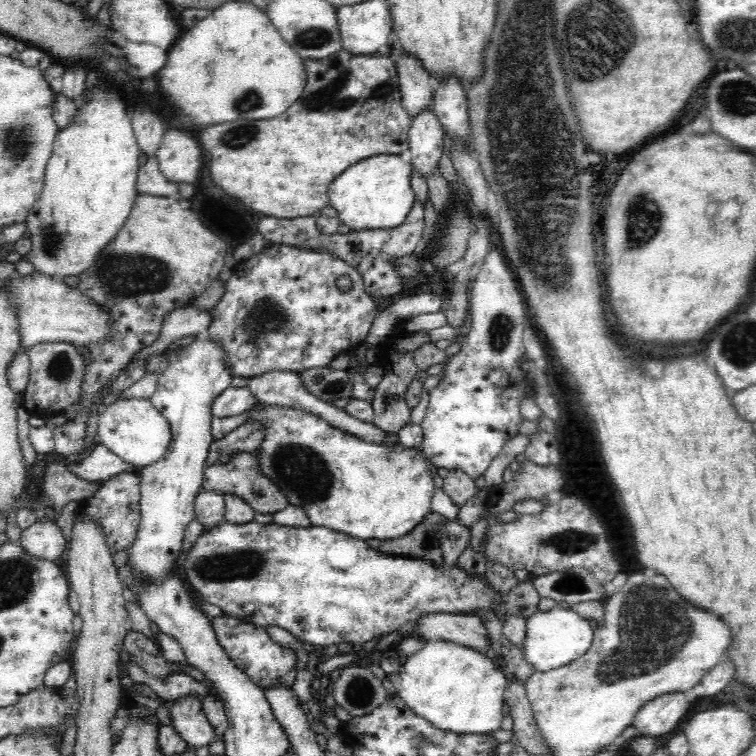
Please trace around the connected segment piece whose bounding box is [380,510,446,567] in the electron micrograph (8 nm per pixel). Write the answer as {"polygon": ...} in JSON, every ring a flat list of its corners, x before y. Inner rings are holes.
{"polygon":[[431,510,410,533,395,538,396,542,384,542,380,550,386,555,420,559,440,567,443,565,444,558,440,542,444,519,446,518,440,513]]}

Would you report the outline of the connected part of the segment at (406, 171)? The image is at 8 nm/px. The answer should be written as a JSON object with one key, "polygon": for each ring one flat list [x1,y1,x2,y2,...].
{"polygon":[[379,154,356,162,329,184,329,205,338,213,338,220,352,231,400,226,416,200,410,180,412,169,400,155,393,154]]}

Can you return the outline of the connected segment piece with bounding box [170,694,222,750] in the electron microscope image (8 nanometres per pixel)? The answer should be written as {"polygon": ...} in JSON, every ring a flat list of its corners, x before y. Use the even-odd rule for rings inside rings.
{"polygon":[[194,694,175,700,174,706,170,706,170,716,174,729,186,740,187,750,208,747,216,740,222,741,222,736,214,734,214,729,204,714,202,699]]}

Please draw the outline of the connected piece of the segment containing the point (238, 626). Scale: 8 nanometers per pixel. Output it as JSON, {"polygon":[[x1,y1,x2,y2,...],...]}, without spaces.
{"polygon":[[221,615,220,618,213,618,211,626,221,649,236,665,236,668,249,678,249,682,254,683,262,690,272,687,292,690,296,673,299,671,296,669,296,651,294,649,276,643,264,627,243,622,240,618]]}

